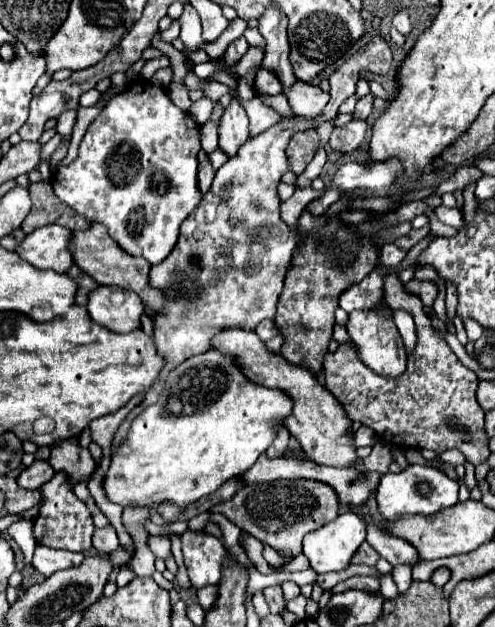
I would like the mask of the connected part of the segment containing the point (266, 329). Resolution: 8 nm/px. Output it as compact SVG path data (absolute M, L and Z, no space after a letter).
M264 319L262 323L258 323L256 333L258 333L258 337L260 337L262 341L268 341L268 339L276 337L280 331L278 331L278 325L276 325L272 319Z

